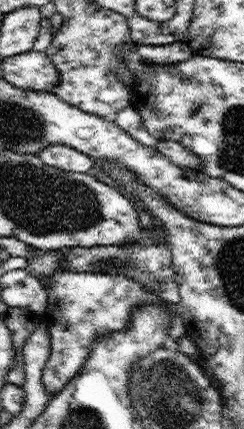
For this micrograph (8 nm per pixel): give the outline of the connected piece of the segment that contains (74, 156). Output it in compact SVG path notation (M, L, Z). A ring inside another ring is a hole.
M52 144L38 152L38 155L46 165L64 171L87 173L95 165L95 161L90 156L64 144Z

